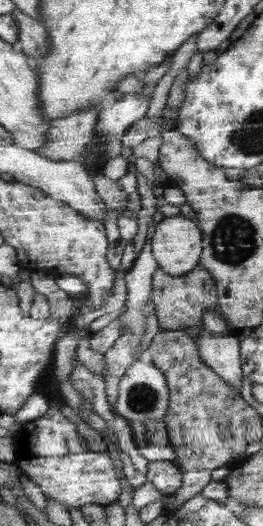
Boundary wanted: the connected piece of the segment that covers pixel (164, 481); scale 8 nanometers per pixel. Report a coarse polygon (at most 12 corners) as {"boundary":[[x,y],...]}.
{"boundary":[[152,461],[146,477],[164,496],[176,494],[184,473],[175,461]]}

